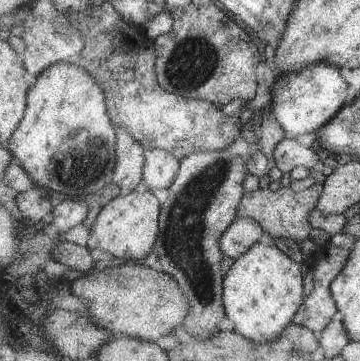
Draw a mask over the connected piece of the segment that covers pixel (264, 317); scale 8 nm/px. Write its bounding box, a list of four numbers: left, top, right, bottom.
[221,218,308,344]

